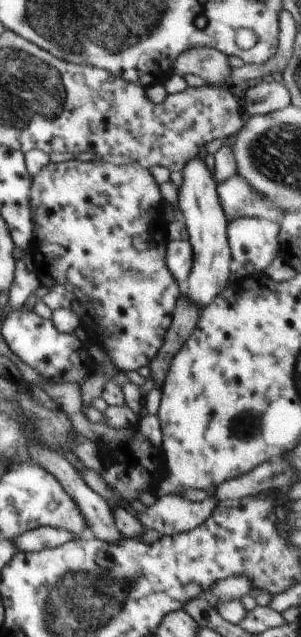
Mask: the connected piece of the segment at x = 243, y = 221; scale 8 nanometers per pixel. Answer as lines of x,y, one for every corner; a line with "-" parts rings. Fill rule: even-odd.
241,217
228,221
227,234
232,258
248,271
249,276
263,275
263,271
280,254
280,223
273,219

